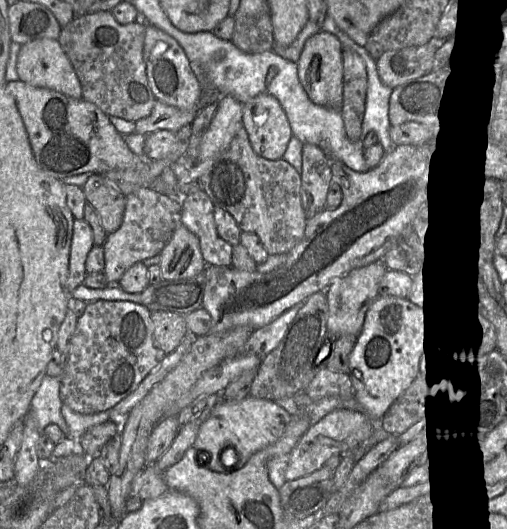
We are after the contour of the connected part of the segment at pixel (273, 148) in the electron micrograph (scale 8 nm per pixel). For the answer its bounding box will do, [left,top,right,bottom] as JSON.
[242,93,293,161]

